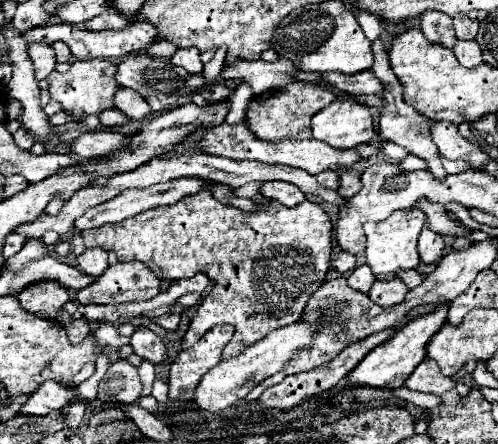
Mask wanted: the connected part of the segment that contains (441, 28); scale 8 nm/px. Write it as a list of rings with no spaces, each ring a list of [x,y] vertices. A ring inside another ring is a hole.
[[[424,12],[424,16],[420,16],[420,28],[424,36],[434,44],[442,44],[446,48],[456,44],[452,18],[444,16],[442,12]]]

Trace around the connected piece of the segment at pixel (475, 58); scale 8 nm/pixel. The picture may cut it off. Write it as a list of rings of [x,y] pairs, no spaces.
[[[470,40],[470,42],[458,42],[454,48],[452,48],[454,56],[458,58],[458,62],[466,68],[474,68],[478,64],[482,64],[482,52],[480,52],[480,46]]]

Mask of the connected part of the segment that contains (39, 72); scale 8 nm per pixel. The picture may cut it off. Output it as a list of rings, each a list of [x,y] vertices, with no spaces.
[[[30,44],[30,58],[36,68],[36,80],[44,80],[56,66],[54,48],[50,44]]]

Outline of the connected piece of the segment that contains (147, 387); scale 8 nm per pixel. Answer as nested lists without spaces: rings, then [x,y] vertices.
[[[142,362],[142,366],[138,368],[138,372],[140,372],[140,376],[142,376],[142,396],[148,396],[150,392],[152,392],[152,384],[154,384],[154,380],[156,380],[156,374],[154,374],[154,366],[150,364],[150,362]]]

